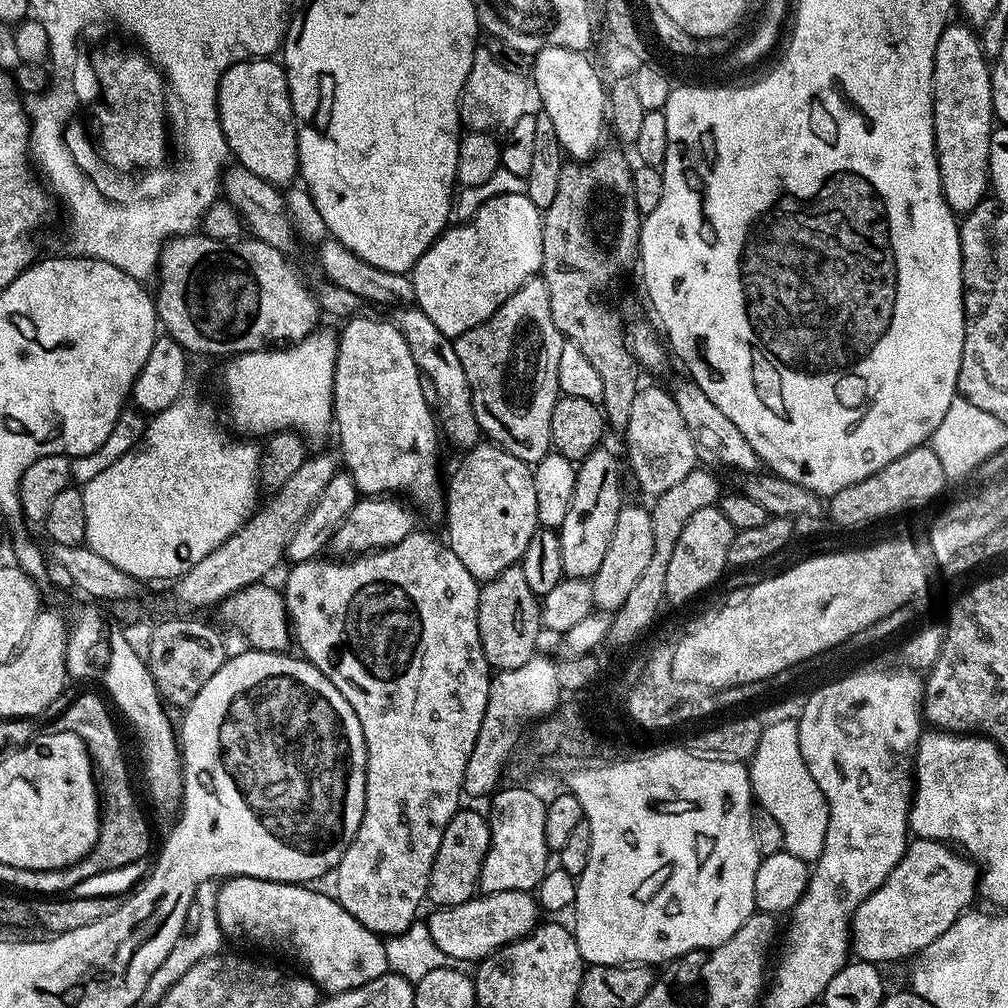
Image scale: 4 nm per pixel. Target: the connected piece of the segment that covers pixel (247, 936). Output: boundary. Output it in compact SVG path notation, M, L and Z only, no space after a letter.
M233 876L219 885L216 894L216 917L225 937L236 940L249 940L260 948L281 952L292 956L296 964L301 964L303 975L314 981L325 993L335 994L354 990L374 978L382 978L390 971L386 962L384 940L376 933L366 930L358 918L346 914L335 895L315 892L315 887L303 883L284 884L280 880L259 880L253 876Z

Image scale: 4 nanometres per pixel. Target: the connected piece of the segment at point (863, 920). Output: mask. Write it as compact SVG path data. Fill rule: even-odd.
M913 839L909 843L908 849L904 852L903 858L898 862L898 866L894 866L894 870L886 878L886 882L882 882L882 886L878 886L878 890L874 890L874 894L870 894L870 898L866 898L858 906L855 914L852 915L852 927L850 929L850 948L857 960L869 960L871 964L881 966L887 965L887 960L900 960L903 956L909 958L915 957L924 951L926 946L930 946L942 934L946 934L946 930L950 930L952 925L959 916L963 916L968 904L972 899L978 896L978 868L975 863L967 855L961 854L955 847L949 846L939 840L921 840Z

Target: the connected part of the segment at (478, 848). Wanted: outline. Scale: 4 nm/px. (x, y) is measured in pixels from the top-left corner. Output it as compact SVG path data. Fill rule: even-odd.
M468 806L461 807L459 812L450 818L446 830L442 834L442 842L438 846L438 854L434 854L434 866L428 879L427 903L436 908L458 906L462 902L473 899L477 895L480 883L482 862L486 858L486 850L490 846L489 817Z

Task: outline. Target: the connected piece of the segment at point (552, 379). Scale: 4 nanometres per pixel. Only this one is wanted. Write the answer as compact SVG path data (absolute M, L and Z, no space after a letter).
M542 278L527 280L513 296L506 298L506 302L502 302L500 309L489 320L483 320L478 326L474 326L470 330L463 332L461 336L455 337L454 343L456 345L456 353L458 354L458 362L462 362L462 370L466 370L466 382L470 382L472 405L474 406L474 414L478 418L478 426L481 433L491 443L498 445L499 448L506 449L519 460L526 462L530 466L536 465L543 456L547 456L549 452L553 451L550 418L554 414L556 401L562 395L560 383L558 382L558 358L562 358L562 350L566 343L564 335L560 333L558 326L554 324L554 318L550 310L550 290L546 286L546 282Z

